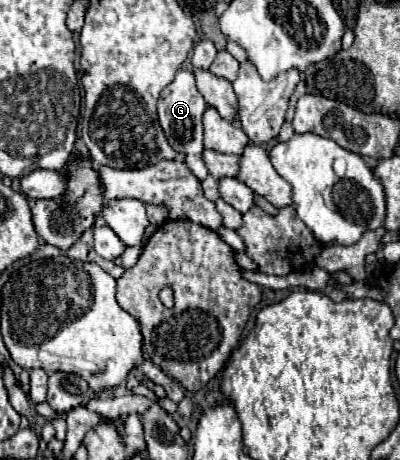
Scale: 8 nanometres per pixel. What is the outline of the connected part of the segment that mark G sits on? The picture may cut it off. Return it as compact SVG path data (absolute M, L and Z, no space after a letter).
M179 70L175 74L175 80L161 92L159 106L157 106L159 122L161 122L161 128L163 128L169 144L179 154L185 156L185 164L191 168L191 172L199 180L205 180L209 176L209 170L201 160L201 152L203 152L203 124L201 124L201 118L203 118L205 108L207 108L207 104L205 104L201 92L197 90L193 72L189 72L189 70Z

